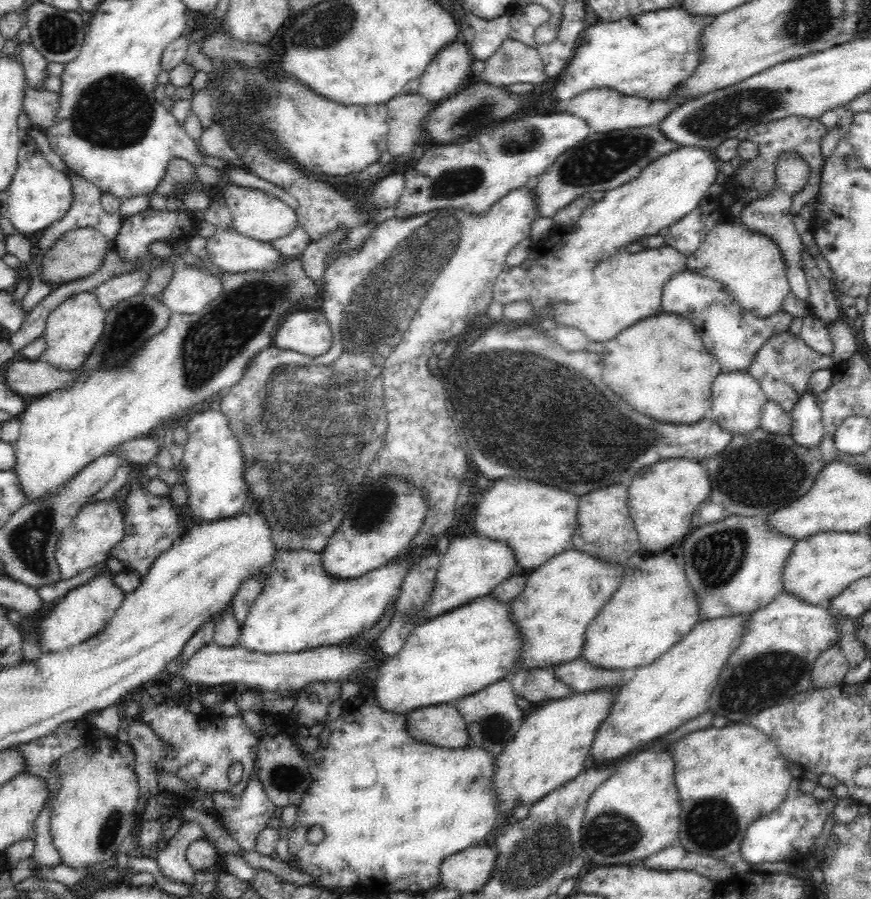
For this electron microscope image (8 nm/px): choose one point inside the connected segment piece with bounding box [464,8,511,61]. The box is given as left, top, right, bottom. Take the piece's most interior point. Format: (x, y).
(489, 34)

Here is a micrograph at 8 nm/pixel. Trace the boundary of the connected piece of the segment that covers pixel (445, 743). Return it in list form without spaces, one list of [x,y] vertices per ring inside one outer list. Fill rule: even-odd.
[[[452,703],[410,711],[405,724],[410,736],[420,742],[450,749],[470,744],[465,720]]]

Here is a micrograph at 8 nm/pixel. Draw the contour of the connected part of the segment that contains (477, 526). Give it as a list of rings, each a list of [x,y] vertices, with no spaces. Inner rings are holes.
[[[492,480],[492,486],[475,503],[474,533],[508,544],[515,554],[518,573],[522,570],[536,570],[554,556],[573,548],[578,498],[570,491],[564,492],[534,480]]]

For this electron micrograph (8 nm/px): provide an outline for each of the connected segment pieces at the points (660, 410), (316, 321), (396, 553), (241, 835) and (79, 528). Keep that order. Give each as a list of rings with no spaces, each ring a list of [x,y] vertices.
[[[660,311],[625,328],[603,346],[602,380],[634,410],[670,423],[694,424],[708,416],[711,384],[721,371],[720,363],[706,351],[690,319]]]
[[[319,309],[290,313],[276,329],[273,343],[282,350],[294,350],[306,356],[320,356],[330,350],[331,326]]]
[[[380,476],[378,480],[372,480],[366,486],[366,490],[351,501],[347,514],[341,517],[341,523],[326,543],[321,559],[324,571],[337,580],[356,580],[358,576],[364,576],[366,572],[392,562],[409,548],[408,544],[412,542],[412,538],[418,534],[420,526],[424,524],[426,510],[428,510],[426,491],[410,485],[404,478]]]
[[[254,760],[253,766],[248,784],[240,796],[232,796],[230,793],[222,792],[215,792],[210,795],[215,806],[214,817],[222,822],[222,826],[228,831],[230,837],[236,840],[240,848],[248,851],[255,850],[257,837],[268,824],[268,820],[274,816],[276,808],[262,787],[262,781],[260,781],[258,771],[256,771],[256,760]]]
[[[115,497],[87,502],[74,516],[71,526],[66,527],[59,538],[56,550],[56,563],[60,567],[60,579],[69,580],[84,570],[104,564],[109,554],[125,535],[122,507]]]

